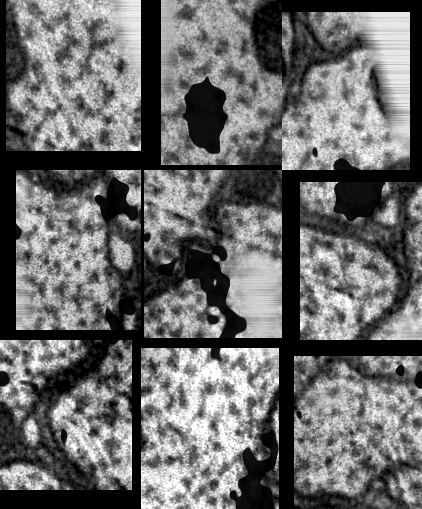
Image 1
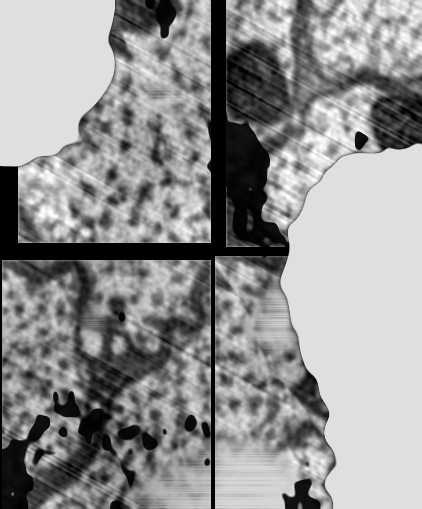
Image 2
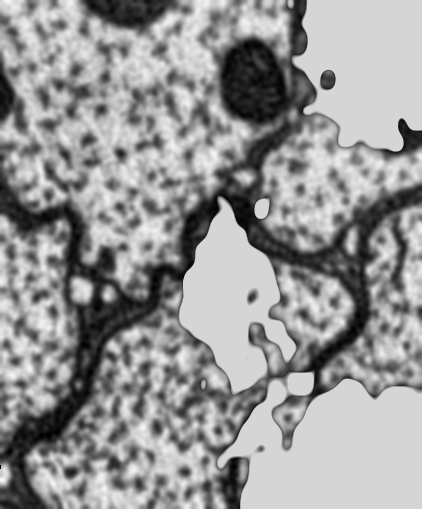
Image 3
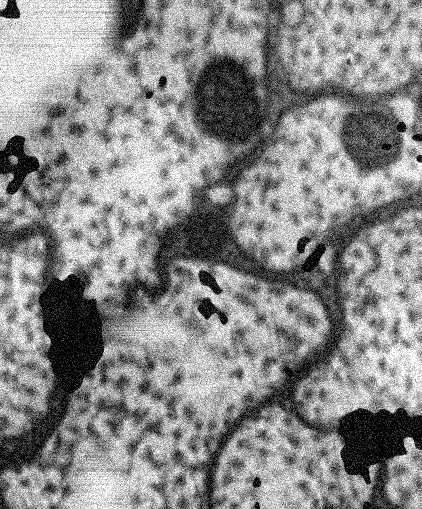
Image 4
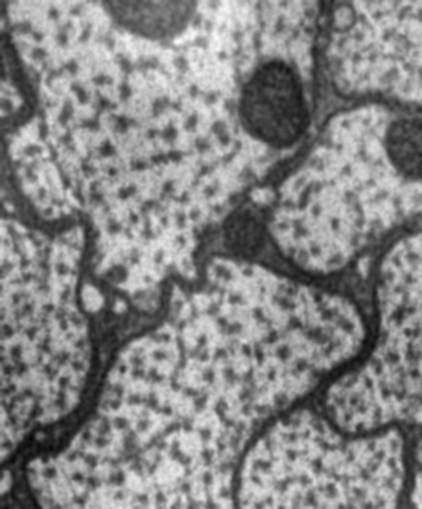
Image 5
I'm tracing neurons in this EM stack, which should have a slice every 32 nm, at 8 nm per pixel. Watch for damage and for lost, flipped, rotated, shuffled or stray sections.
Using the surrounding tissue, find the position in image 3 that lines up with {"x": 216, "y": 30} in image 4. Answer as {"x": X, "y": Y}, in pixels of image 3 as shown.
{"x": 244, "y": 15}

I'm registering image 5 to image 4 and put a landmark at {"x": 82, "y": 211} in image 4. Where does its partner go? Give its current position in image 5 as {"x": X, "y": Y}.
{"x": 122, "y": 203}

